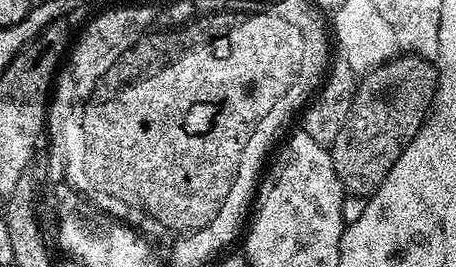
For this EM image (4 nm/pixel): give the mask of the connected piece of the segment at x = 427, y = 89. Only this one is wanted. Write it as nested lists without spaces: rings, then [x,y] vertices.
[[[408,53],[376,67],[358,82],[350,112],[331,146],[333,168],[350,196],[372,195],[387,173],[391,173],[391,165],[399,161],[399,153],[421,130],[436,86],[436,66],[428,59]]]

